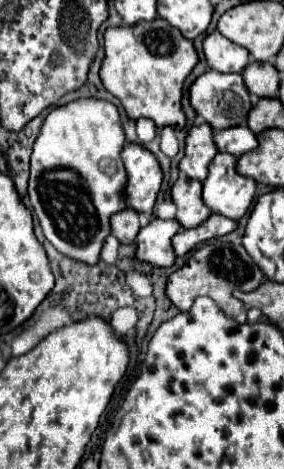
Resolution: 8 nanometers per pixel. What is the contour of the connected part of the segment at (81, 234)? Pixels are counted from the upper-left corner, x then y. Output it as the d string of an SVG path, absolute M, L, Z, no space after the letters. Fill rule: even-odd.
M83 98L55 108L43 122L41 132L35 140L31 154L31 176L29 176L29 198L33 210L39 218L45 238L65 256L97 264L101 248L111 234L109 218L115 212L121 212L127 204L123 192L127 186L127 172L121 160L121 150L125 146L125 132L119 124L119 110L105 100Z

